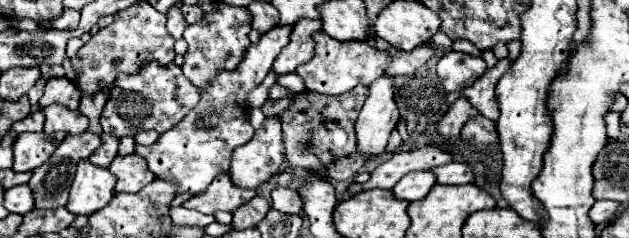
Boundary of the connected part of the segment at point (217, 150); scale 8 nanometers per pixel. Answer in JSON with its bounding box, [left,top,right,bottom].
[136,26,292,196]

